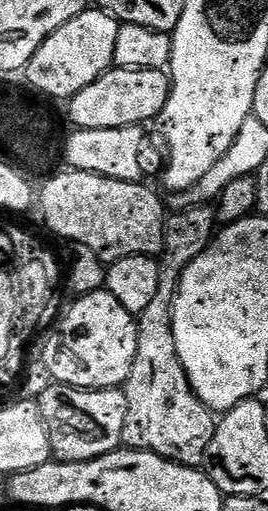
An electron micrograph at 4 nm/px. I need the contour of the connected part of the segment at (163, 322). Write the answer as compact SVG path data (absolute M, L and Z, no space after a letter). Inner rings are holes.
M195 203L190 207L192 209L183 209L166 218L163 252L158 258L157 295L153 295L149 307L137 315L137 355L125 382L129 415L125 415L123 445L197 469L206 462L217 417L197 399L185 367L181 367L177 343L173 339L171 308L175 306L175 294L179 292L179 280L185 267L206 251L216 236L217 218L210 204Z

